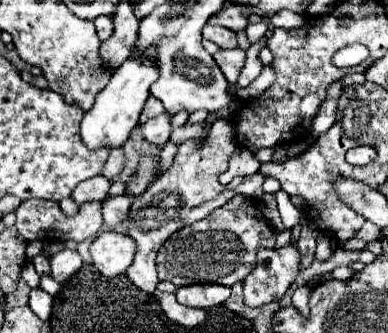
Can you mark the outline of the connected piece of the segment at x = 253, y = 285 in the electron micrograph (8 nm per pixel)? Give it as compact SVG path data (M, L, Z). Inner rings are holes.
M294 245L282 249L258 249L254 271L244 279L244 301L260 307L286 293L300 271L302 255Z

